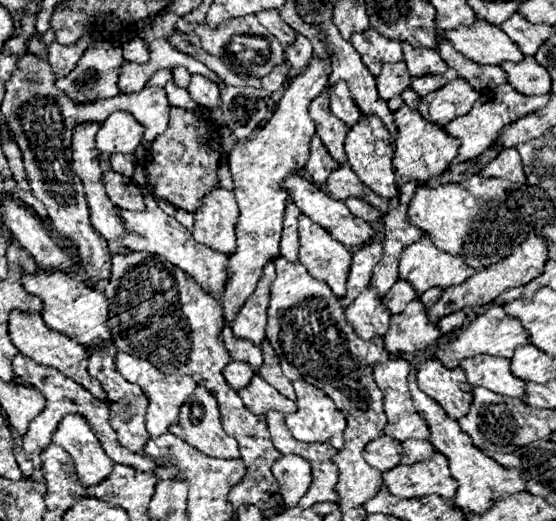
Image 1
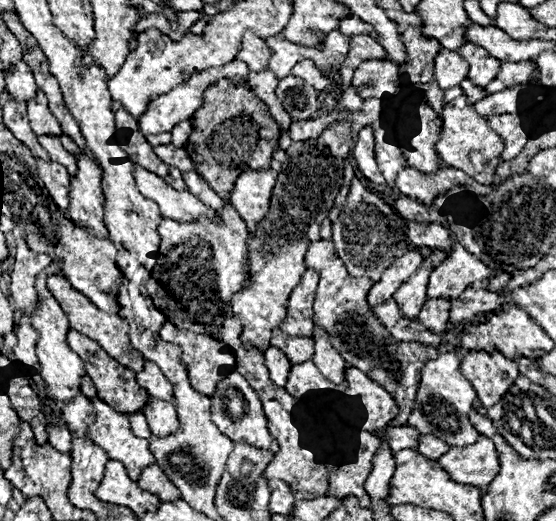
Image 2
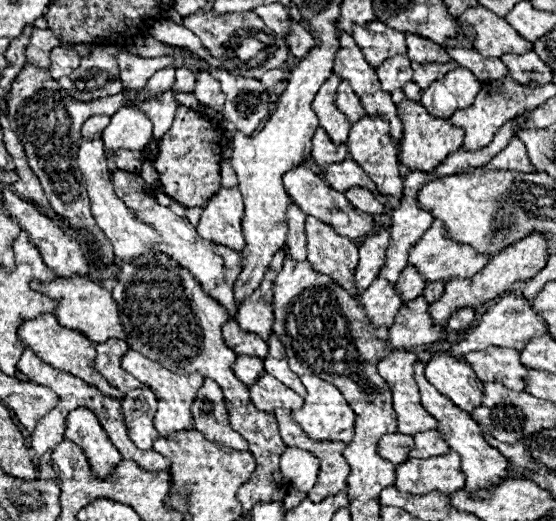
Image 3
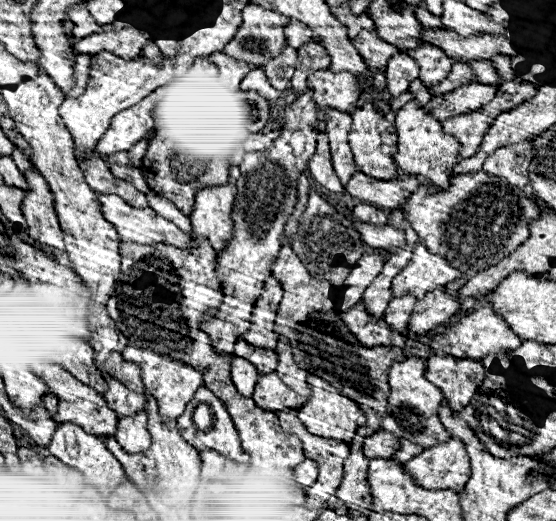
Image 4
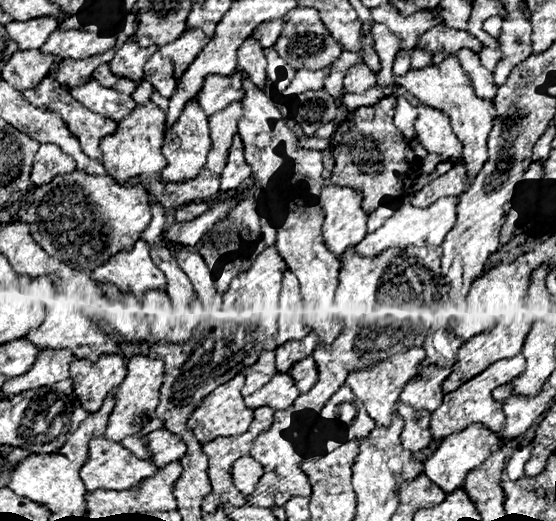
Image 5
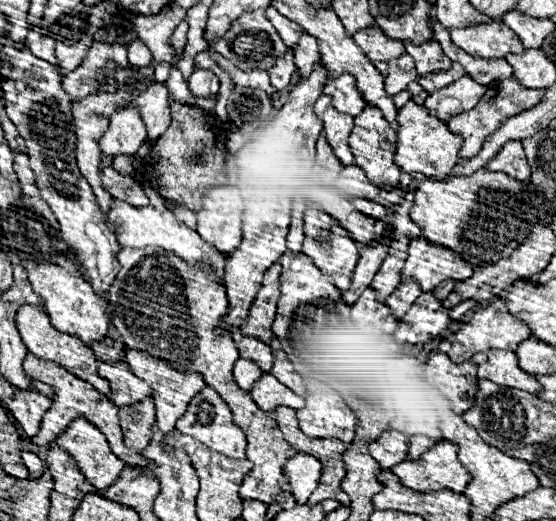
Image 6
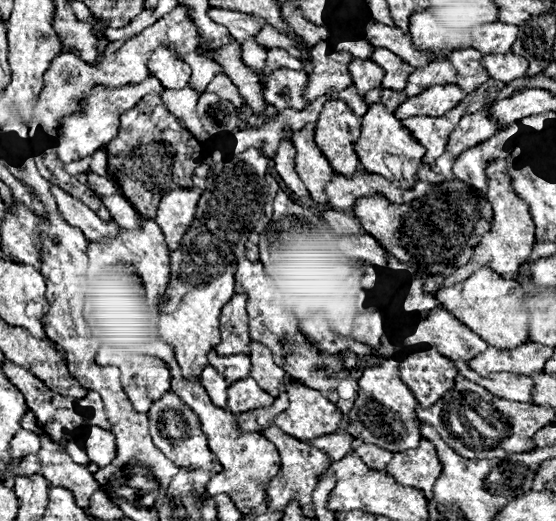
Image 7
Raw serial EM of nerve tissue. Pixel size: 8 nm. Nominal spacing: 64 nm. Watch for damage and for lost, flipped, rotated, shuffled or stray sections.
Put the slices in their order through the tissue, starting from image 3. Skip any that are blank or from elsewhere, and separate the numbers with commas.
3, 1, 6, 5, 4, 2, 7

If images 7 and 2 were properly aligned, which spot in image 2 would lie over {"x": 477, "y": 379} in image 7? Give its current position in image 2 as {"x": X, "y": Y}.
{"x": 540, "y": 380}

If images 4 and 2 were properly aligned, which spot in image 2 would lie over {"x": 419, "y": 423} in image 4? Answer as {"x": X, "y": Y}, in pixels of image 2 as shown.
{"x": 450, "y": 418}

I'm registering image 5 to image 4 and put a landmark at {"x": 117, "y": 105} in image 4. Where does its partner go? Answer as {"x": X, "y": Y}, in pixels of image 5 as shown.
{"x": 443, "y": 106}

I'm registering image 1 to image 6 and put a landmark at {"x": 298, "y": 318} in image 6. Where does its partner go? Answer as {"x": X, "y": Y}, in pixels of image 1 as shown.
{"x": 291, "y": 322}

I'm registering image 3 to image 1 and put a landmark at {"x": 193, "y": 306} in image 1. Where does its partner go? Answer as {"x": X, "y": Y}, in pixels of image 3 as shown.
{"x": 200, "y": 303}

